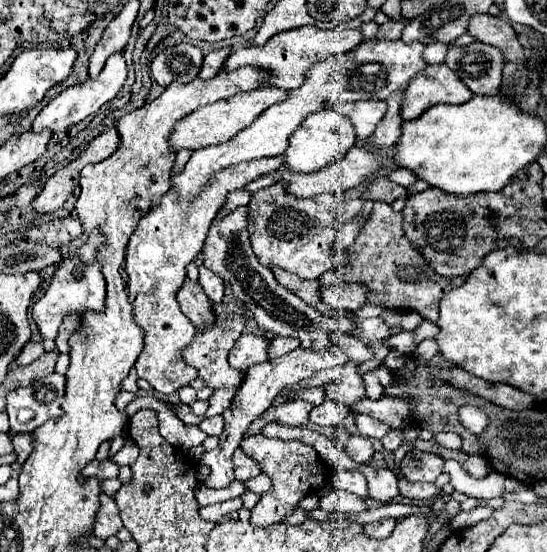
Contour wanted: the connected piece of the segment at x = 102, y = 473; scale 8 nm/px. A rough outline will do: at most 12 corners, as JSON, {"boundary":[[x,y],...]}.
{"boundary":[[93,460],[79,480],[117,478],[119,466],[111,460]]}

